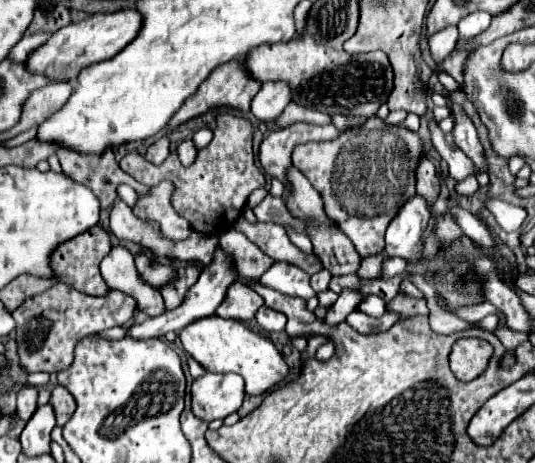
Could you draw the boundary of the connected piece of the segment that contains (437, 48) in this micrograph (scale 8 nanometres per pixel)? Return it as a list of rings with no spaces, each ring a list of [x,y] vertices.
[[[448,26],[434,34],[428,41],[430,54],[436,64],[441,63],[456,46],[459,38],[457,26]]]

